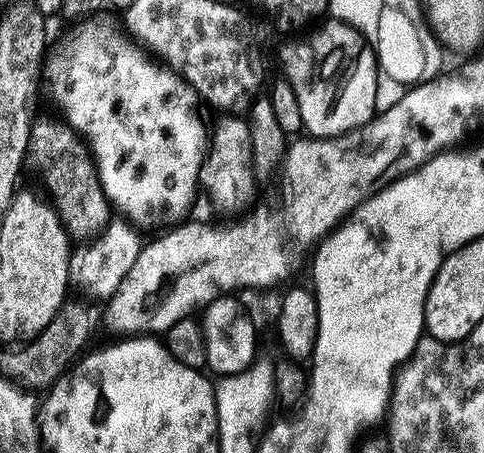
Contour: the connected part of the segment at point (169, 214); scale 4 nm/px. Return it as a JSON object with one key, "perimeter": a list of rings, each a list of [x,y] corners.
{"perimeter":[[[81,20],[76,23],[77,31],[74,32],[73,38],[75,43],[63,43],[61,50],[57,50],[48,55],[43,62],[43,82],[47,87],[49,85],[49,94],[57,101],[57,106],[61,109],[60,115],[85,139],[89,153],[93,156],[93,163],[97,165],[97,175],[103,184],[103,192],[109,198],[110,207],[114,211],[117,210],[122,219],[132,222],[138,228],[144,226],[161,226],[166,224],[177,224],[186,217],[185,214],[193,206],[197,194],[199,198],[199,187],[201,184],[201,165],[205,159],[205,153],[209,150],[210,127],[205,126],[205,122],[201,119],[201,114],[197,111],[199,97],[193,91],[193,85],[186,82],[178,71],[162,64],[154,55],[146,52],[140,45],[134,44],[132,41],[127,42],[123,38],[113,38],[113,26],[109,22],[89,22],[90,20]]]}

